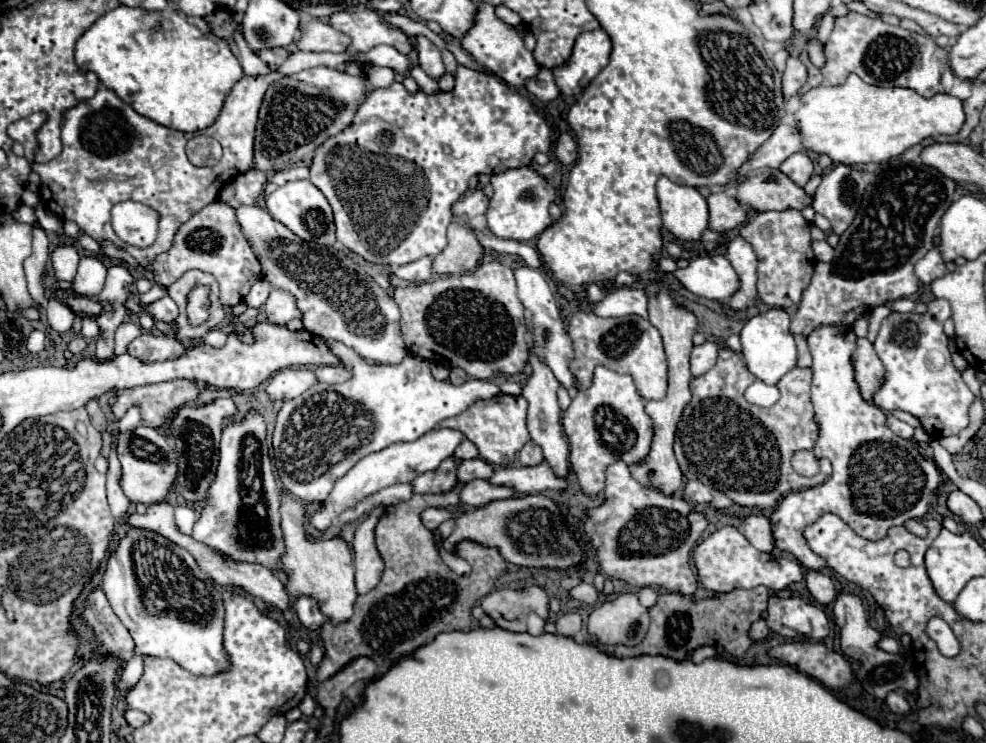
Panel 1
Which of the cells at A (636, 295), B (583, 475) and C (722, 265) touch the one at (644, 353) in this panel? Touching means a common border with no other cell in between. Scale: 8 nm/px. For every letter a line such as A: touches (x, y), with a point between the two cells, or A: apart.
A: touches (617, 316)
B: touches (619, 373)
C: apart

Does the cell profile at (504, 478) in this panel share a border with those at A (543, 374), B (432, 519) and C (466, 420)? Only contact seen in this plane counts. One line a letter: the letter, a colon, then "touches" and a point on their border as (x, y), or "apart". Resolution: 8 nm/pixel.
A: touches (552, 469)
B: apart
C: touches (505, 465)

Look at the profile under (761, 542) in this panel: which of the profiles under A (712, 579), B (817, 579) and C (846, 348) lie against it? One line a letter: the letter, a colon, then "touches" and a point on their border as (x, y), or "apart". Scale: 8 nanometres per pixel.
A: touches (753, 544)
B: apart
C: touches (772, 535)

